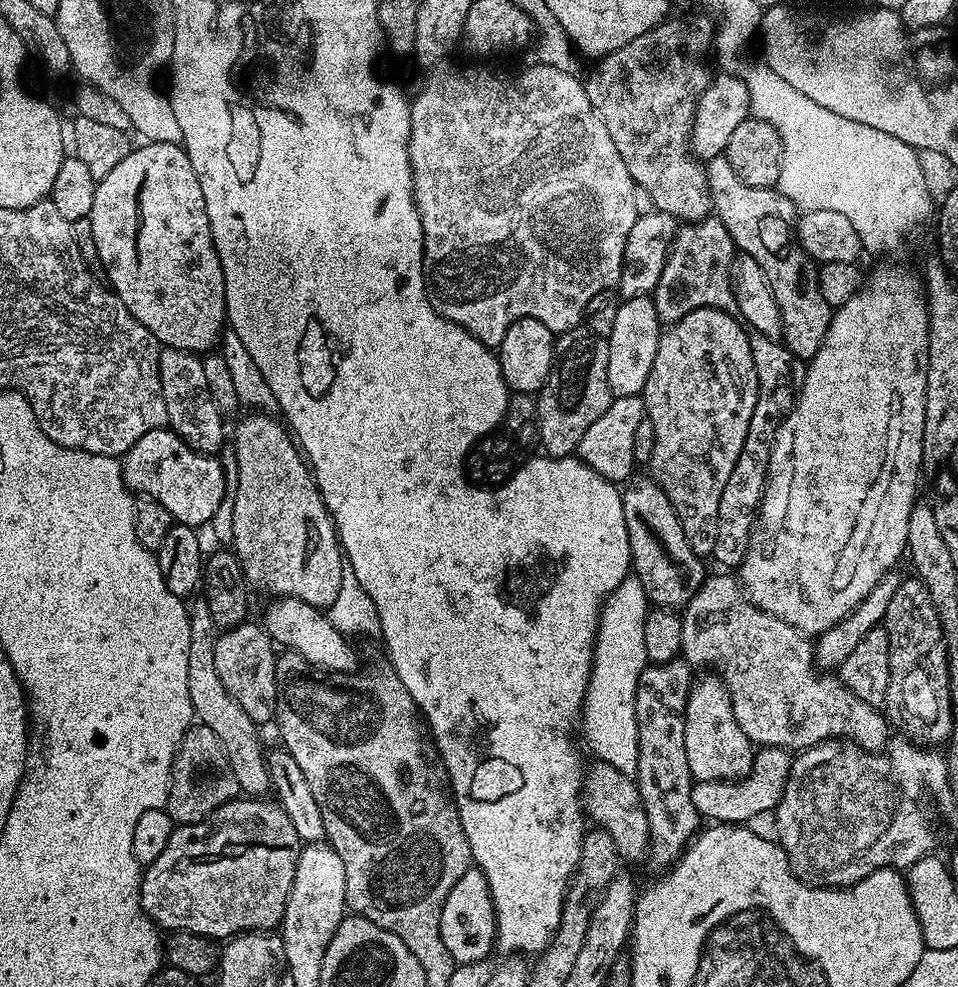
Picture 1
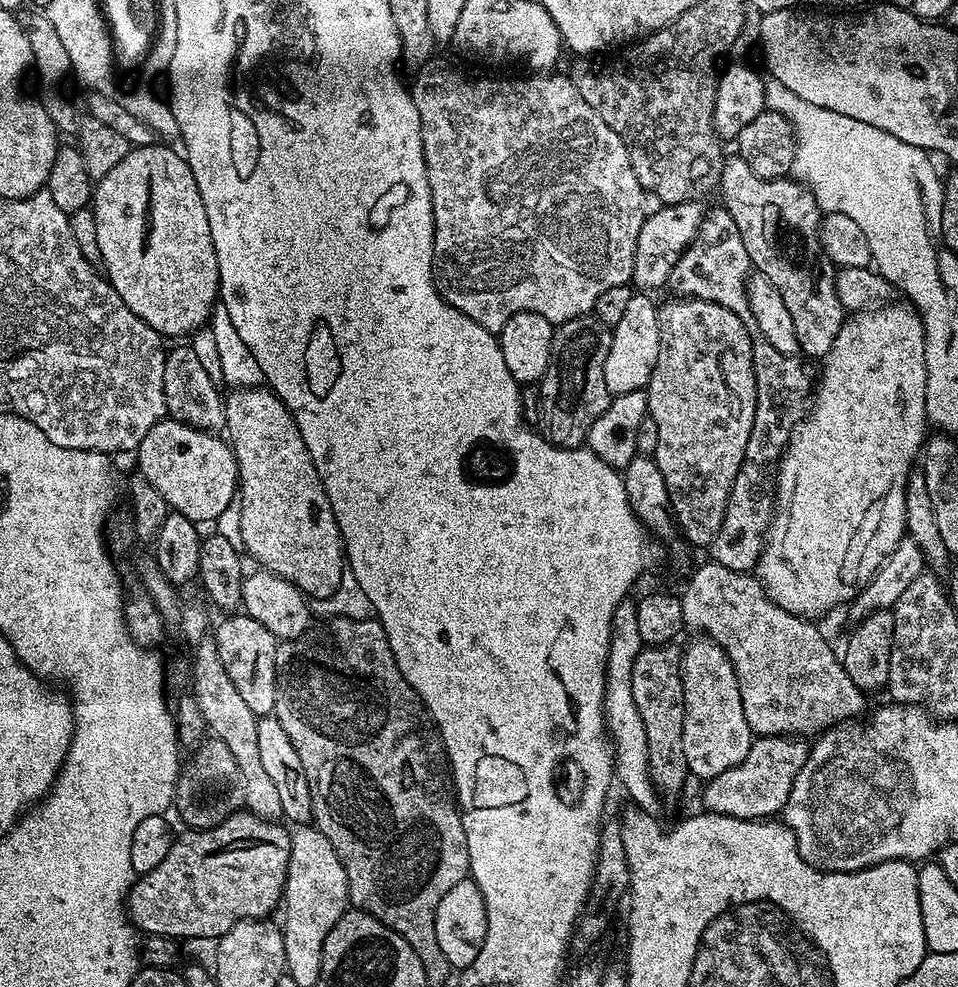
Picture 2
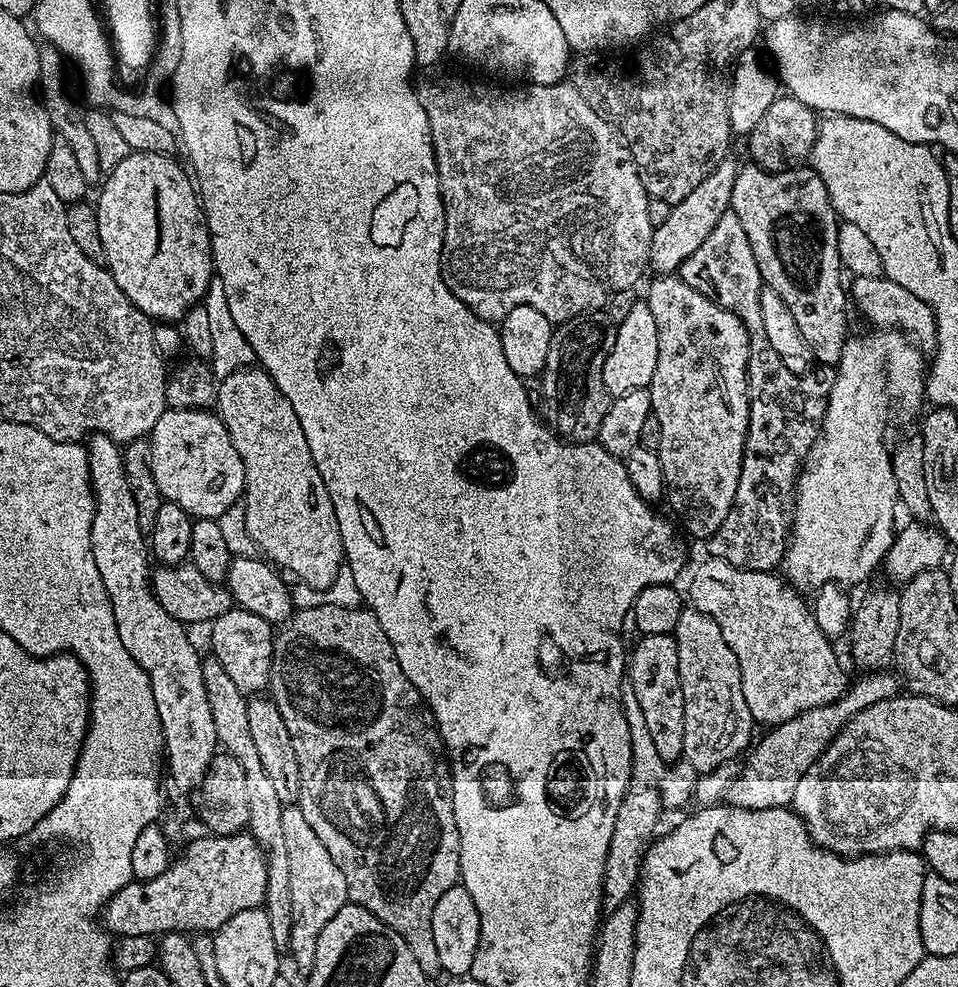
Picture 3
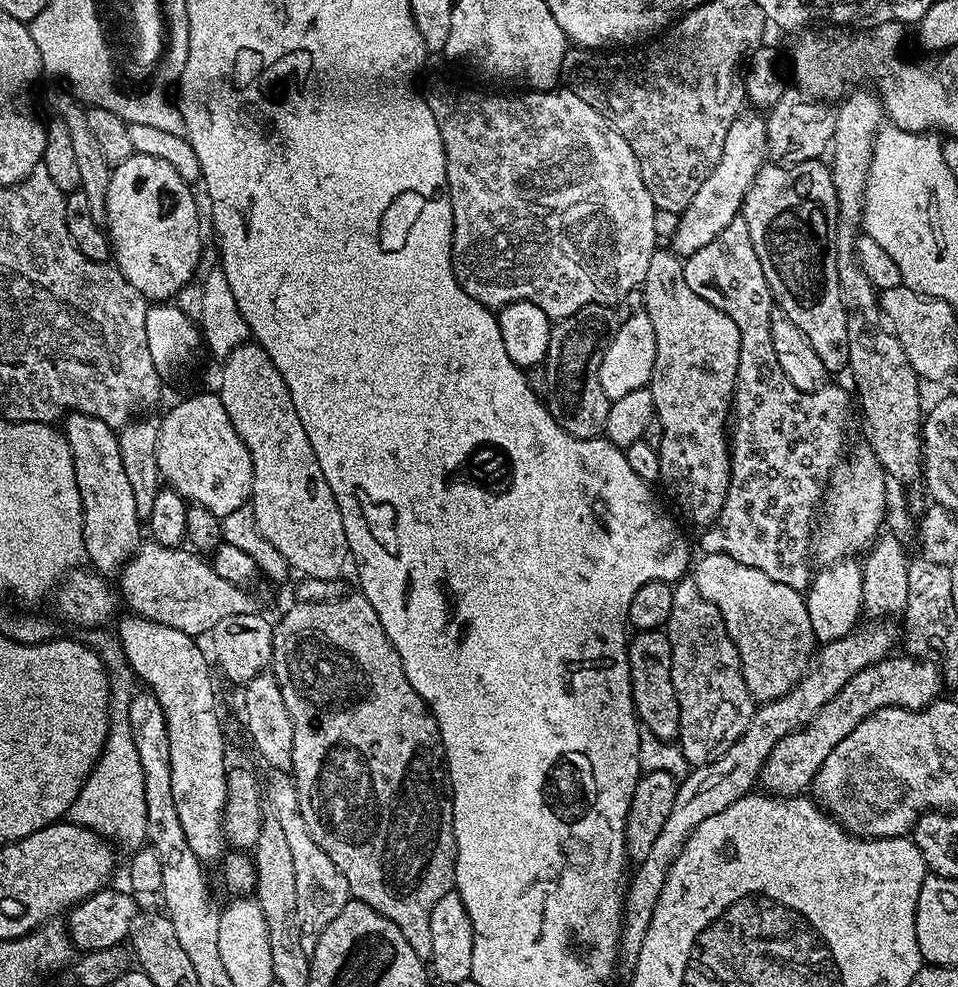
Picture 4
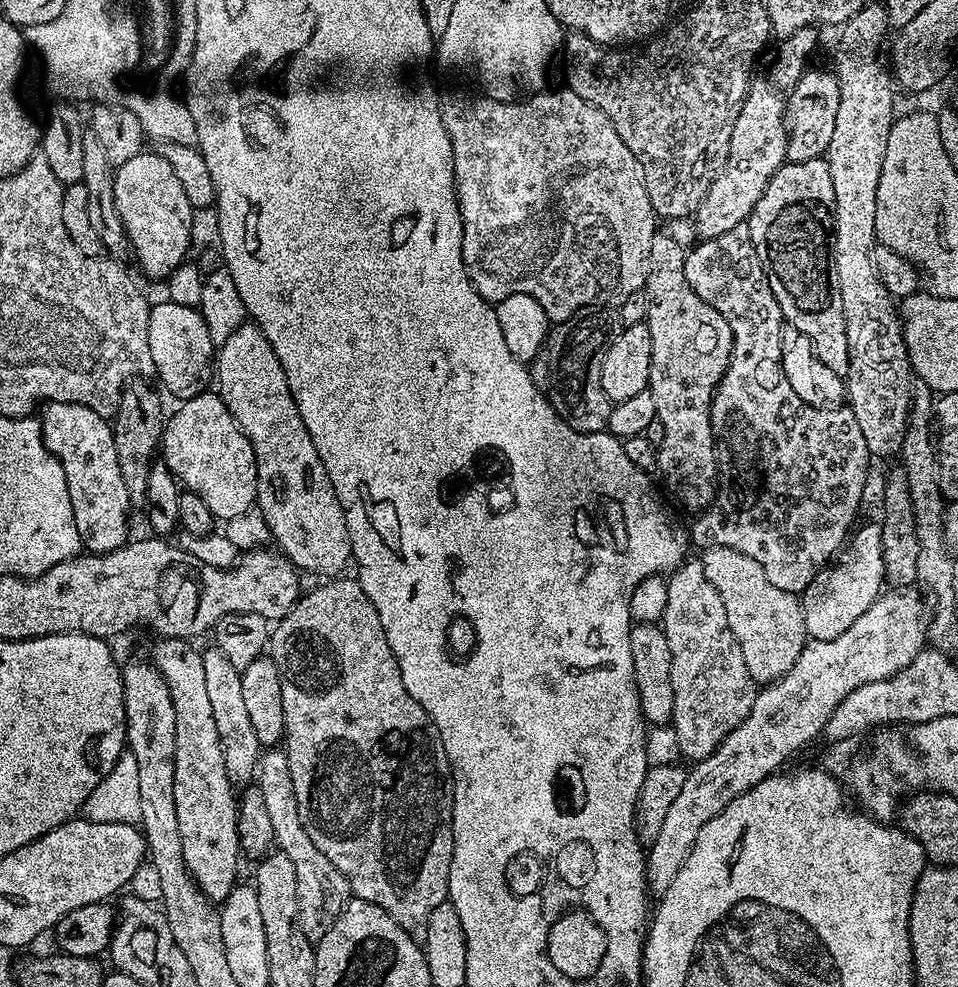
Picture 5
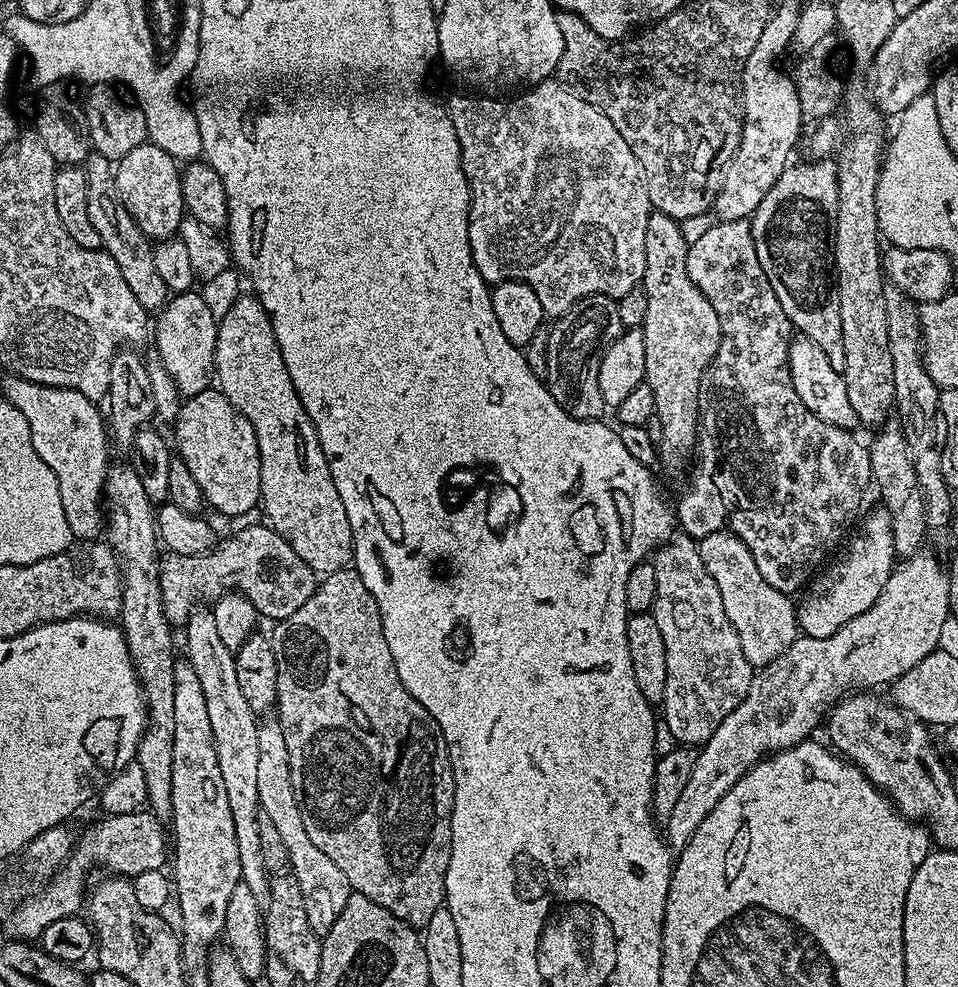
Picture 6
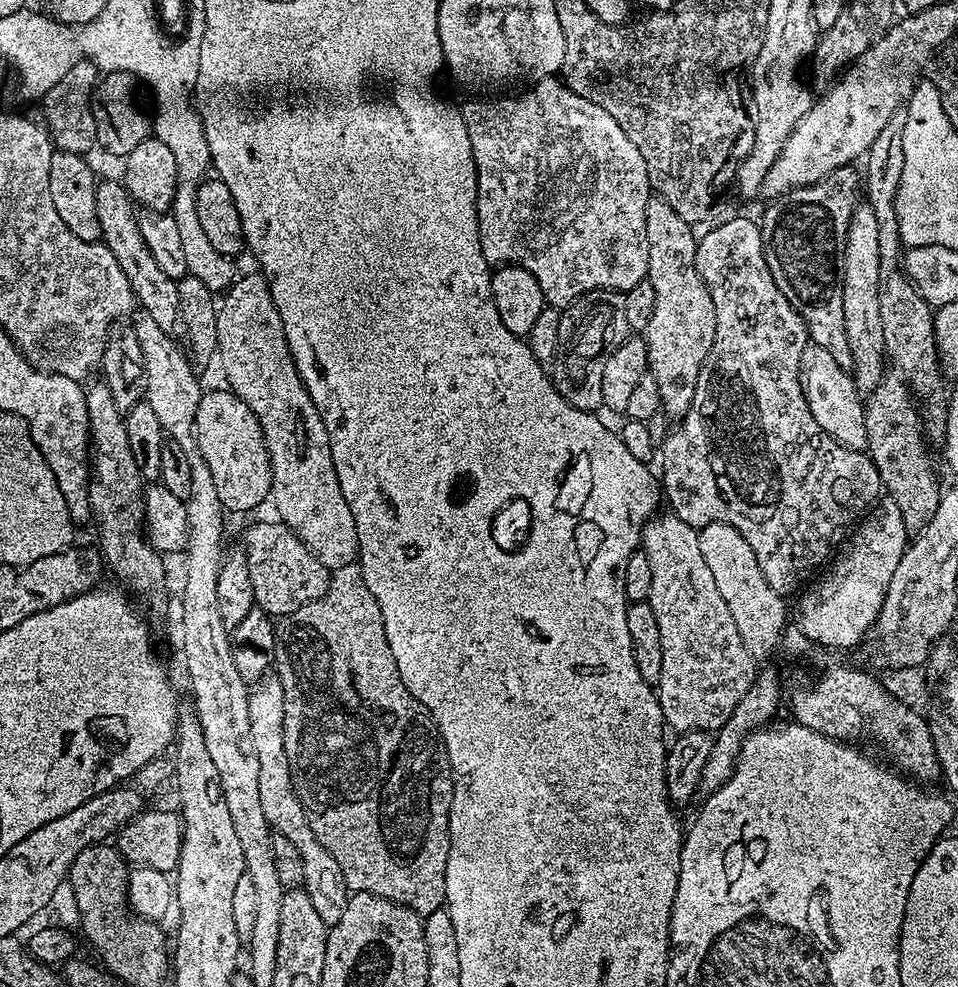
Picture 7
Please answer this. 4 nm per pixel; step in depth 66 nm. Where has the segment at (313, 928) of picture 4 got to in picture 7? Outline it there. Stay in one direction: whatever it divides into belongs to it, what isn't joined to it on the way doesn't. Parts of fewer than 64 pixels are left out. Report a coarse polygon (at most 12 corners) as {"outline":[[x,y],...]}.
{"outline":[[282,682],[248,694],[258,791],[273,833],[302,854],[304,893],[334,925],[348,905],[338,862],[314,838],[284,745]]}

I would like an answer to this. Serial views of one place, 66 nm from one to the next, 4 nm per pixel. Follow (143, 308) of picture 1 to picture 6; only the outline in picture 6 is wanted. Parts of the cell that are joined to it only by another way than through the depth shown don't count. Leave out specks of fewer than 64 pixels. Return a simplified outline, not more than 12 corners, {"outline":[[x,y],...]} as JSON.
{"outline":[[157,144],[115,165],[118,198],[156,242],[186,218],[178,161]]}

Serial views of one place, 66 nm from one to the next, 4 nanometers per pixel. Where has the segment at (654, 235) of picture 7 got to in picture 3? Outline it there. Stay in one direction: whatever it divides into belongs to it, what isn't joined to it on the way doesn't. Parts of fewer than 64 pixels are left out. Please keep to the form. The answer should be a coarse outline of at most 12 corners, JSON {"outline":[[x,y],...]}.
{"outline":[[676,274],[646,302],[666,504],[700,542],[734,506],[748,335]]}

